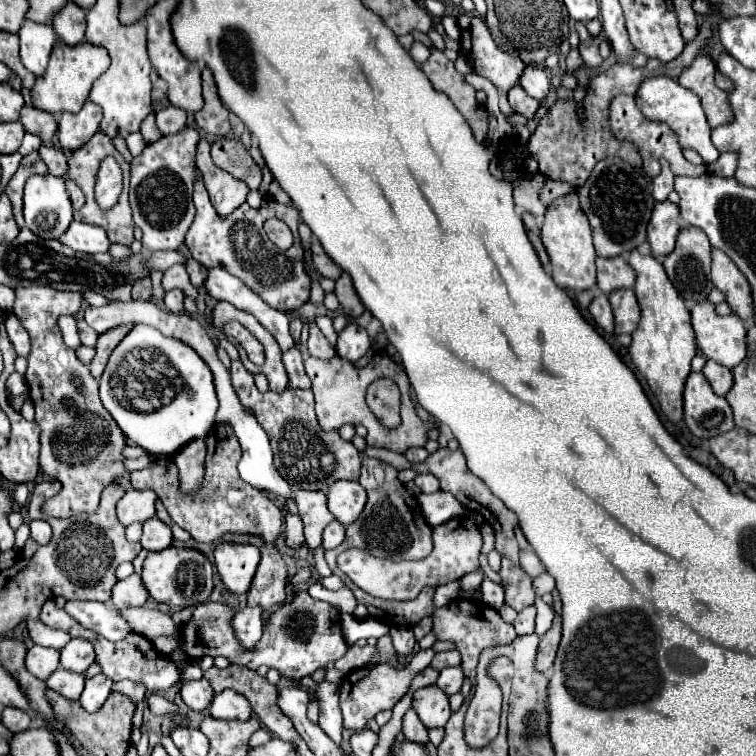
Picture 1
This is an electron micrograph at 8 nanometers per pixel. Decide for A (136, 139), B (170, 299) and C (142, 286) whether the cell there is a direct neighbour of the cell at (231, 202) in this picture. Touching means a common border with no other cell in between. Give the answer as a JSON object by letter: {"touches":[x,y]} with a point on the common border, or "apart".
{"A":"apart","B":"apart","C":"apart"}

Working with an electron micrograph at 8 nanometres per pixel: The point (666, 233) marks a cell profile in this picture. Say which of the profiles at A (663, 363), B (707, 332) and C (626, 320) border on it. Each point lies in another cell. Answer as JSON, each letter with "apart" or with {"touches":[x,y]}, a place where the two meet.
{"A":{"touches":[655,257]},"B":"apart","C":"apart"}

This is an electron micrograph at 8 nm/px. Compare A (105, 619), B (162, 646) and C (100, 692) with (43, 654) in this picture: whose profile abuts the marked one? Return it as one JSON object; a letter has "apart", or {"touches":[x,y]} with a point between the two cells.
{"A":"apart","B":"apart","C":"apart"}

